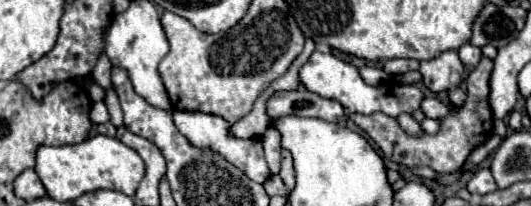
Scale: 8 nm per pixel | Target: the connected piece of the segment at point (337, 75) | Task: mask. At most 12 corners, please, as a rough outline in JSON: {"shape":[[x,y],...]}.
{"shape":[[314,51],[298,79],[350,113],[402,113],[414,85],[366,85],[354,65]]}

